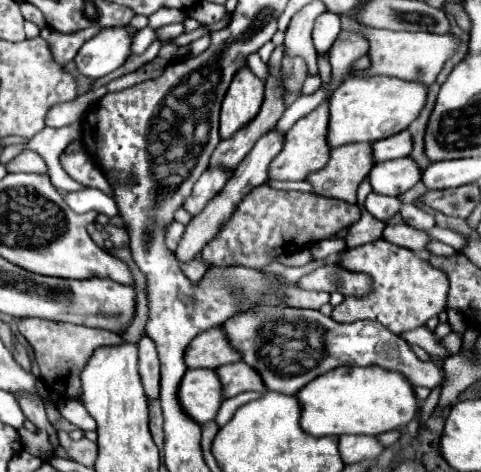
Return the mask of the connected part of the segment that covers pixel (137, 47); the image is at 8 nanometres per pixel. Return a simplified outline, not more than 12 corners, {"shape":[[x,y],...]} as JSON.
{"shape":[[144,28],[132,40],[132,54],[144,54],[156,34],[152,28]]}

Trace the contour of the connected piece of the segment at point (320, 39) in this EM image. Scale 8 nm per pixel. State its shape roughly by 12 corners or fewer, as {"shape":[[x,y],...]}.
{"shape":[[324,12],[316,18],[312,40],[328,52],[340,32],[340,16]]}

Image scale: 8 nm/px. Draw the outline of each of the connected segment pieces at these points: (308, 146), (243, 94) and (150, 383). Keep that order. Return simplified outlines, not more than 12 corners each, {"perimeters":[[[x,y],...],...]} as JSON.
{"perimeters":[[[328,100],[300,118],[268,166],[296,182],[328,162]],[[236,72],[220,112],[228,140],[256,118],[264,82]],[[142,336],[140,376],[148,398],[158,398],[160,360],[152,338]]]}

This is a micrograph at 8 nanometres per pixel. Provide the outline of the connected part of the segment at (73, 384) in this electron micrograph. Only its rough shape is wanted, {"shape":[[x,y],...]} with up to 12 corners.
{"shape":[[18,318],[42,380],[80,398],[80,370],[114,332]]}

